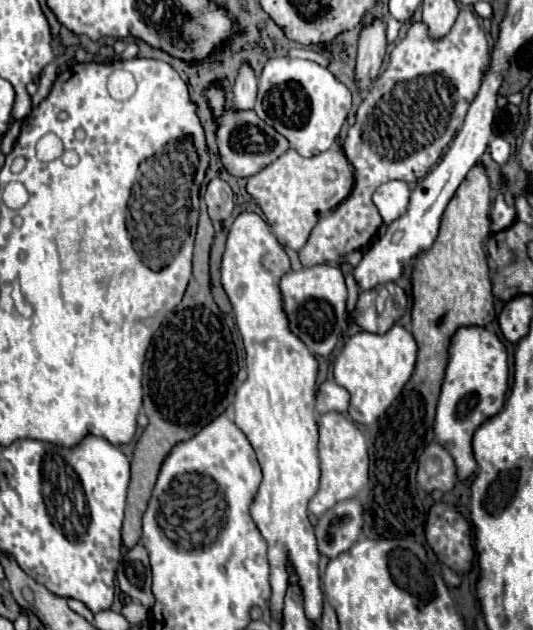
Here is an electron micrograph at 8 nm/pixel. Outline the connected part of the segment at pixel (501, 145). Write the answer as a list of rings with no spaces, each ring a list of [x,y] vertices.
[[[496,135],[495,140],[489,144],[491,157],[497,164],[507,164],[509,160],[509,154],[511,154],[511,148],[509,148],[509,142],[502,135]]]

